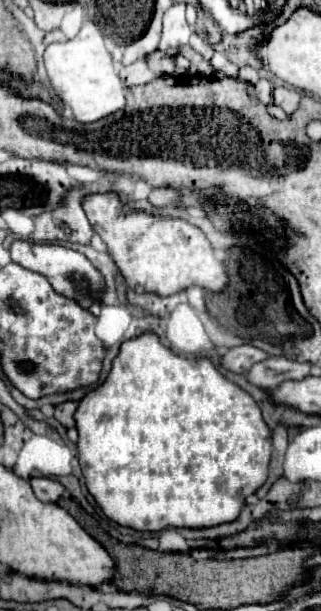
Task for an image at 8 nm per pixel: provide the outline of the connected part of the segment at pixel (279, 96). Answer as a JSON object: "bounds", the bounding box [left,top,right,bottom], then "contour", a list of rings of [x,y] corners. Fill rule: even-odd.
{"bounds":[273,86,301,114],"contour":[[[277,86],[273,90],[273,104],[281,106],[287,114],[293,114],[299,108],[301,102],[301,94],[293,88],[285,88],[285,86]]]}

